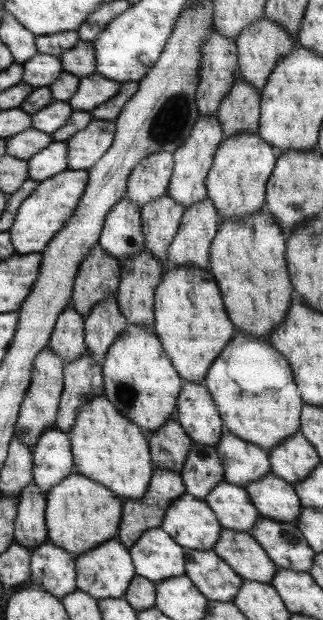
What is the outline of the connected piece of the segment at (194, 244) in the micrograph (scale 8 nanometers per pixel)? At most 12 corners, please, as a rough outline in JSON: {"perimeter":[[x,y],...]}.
{"perimeter":[[209,198],[184,208],[168,269],[208,270],[220,223]]}

